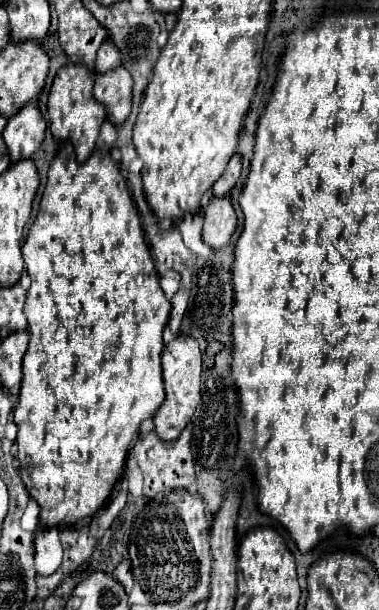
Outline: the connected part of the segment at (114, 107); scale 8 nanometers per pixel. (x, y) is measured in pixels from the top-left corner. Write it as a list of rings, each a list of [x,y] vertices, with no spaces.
[[[117,66],[115,70],[107,74],[93,74],[93,94],[99,102],[103,102],[107,116],[113,118],[113,122],[121,124],[127,120],[131,112],[131,88],[133,78],[127,72],[125,66]]]

